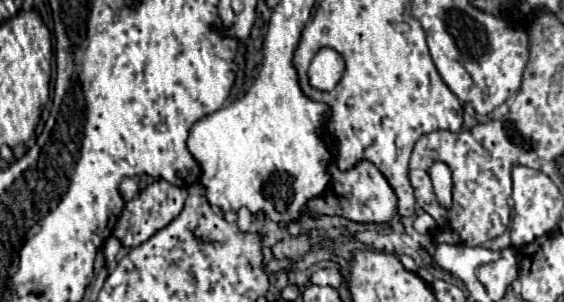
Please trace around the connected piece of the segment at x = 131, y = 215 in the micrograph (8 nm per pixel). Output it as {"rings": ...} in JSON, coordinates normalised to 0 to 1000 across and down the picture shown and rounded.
{"rings":[[[293,593],[271,599],[261,613],[236,666],[225,666],[218,685],[218,705],[200,758],[200,778],[222,811],[222,818],[243,818],[257,805],[268,778],[285,765],[293,745],[300,745],[324,692],[324,672],[332,659],[332,626],[321,626],[314,613],[303,613]]]}

